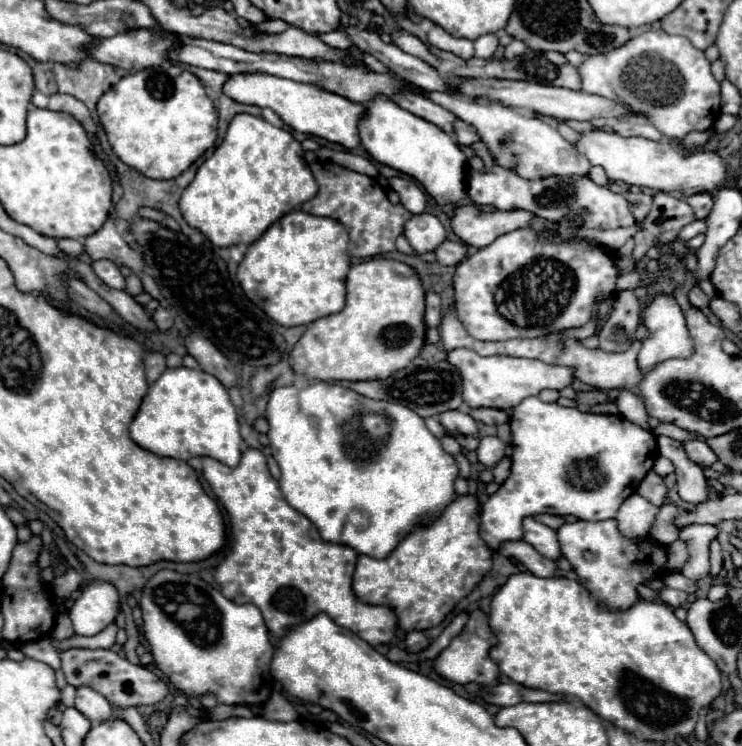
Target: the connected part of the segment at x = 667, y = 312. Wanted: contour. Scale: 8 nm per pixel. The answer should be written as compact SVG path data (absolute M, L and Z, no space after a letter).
M657 294L649 304L645 304L641 312L641 324L647 328L647 338L641 340L639 350L639 368L643 372L651 370L657 362L669 360L669 358L689 358L693 354L693 338L689 336L685 316L681 312L681 306L677 304L675 296L669 294Z

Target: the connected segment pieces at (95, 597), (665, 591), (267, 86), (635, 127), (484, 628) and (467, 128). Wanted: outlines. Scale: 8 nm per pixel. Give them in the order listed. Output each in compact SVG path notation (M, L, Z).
M99 580L81 586L81 596L69 610L75 634L81 636L99 634L115 620L117 608L119 608L119 594L115 586Z
M649 580L647 586L655 588L655 590L659 592L659 598L661 598L665 604L669 604L671 608L679 608L681 604L687 602L687 594L685 594L685 592L681 592L681 590L669 590L669 588L665 588L659 580Z
M237 72L229 74L229 78L223 84L223 92L225 96L231 96L235 102L271 108L287 126L293 126L293 130L297 132L319 136L345 148L355 148L359 144L357 120L365 114L365 106L345 100L343 96L337 96L317 84L277 78L265 72Z
M645 118L621 120L619 124L613 126L613 130L619 132L621 136L641 136L649 140L661 140L661 132L653 124L649 124Z
M473 610L469 614L469 620L467 620L465 628L436 657L435 662L433 662L433 668L441 678L445 678L449 682L457 682L457 684L477 682L477 684L489 688L489 686L497 684L497 680L499 680L499 668L487 654L487 650L491 650L493 644L495 644L495 636L491 636L487 616L481 610Z
M457 120L455 128L457 128L457 142L459 142L459 144L471 146L471 144L475 144L475 142L481 140L481 138L477 136L477 130L475 130L471 124L465 124L463 120Z

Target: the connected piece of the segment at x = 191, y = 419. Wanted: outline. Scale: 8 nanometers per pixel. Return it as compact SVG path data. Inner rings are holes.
M167 368L147 390L145 398L141 400L141 406L137 414L133 416L133 422L129 426L131 438L145 450L157 454L157 456L169 456L177 460L189 460L193 456L211 456L227 466L237 466L241 458L241 434L239 434L239 418L237 410L229 400L227 388L207 372L199 368Z

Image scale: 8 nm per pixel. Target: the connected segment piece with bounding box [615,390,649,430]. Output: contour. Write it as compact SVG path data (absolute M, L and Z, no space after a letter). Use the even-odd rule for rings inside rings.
M623 390L623 392L619 392L619 398L617 398L615 404L617 404L621 416L625 416L627 420L631 420L631 422L639 424L641 428L647 428L647 430L649 430L649 424L647 424L649 414L647 414L647 410L645 410L643 400L641 400L637 394Z

